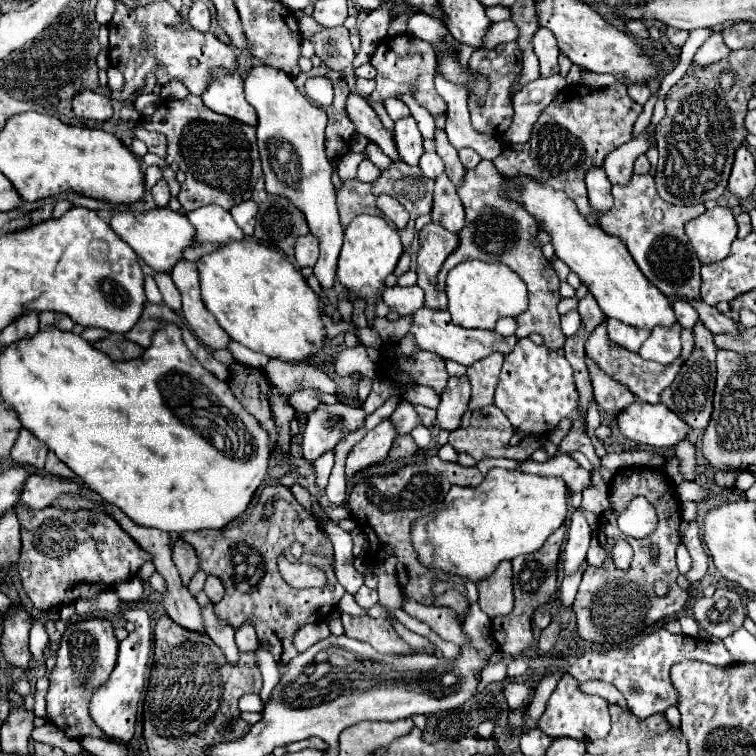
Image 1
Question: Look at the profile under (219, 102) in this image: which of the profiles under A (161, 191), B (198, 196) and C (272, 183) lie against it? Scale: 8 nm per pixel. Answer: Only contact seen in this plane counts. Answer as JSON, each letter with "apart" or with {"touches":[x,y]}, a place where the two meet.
{"A":"apart","B":{"touches":[226,115]},"C":{"touches":[249,102]}}

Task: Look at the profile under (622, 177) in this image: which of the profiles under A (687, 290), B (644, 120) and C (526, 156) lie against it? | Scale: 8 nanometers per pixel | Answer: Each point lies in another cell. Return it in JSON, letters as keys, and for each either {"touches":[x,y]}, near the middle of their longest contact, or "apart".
{"A":{"touches":[624,183]},"B":{"touches":[641,132]},"C":{"touches":[614,149]}}

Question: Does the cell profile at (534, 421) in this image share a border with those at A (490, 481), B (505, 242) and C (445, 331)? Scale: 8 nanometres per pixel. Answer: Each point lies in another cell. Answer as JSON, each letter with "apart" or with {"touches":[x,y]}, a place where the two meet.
{"A":"apart","B":{"touches":[549,347]},"C":{"touches":[513,348]}}

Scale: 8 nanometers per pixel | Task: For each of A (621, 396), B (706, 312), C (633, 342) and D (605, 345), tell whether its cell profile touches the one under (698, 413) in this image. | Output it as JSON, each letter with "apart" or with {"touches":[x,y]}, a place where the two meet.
{"A":"apart","B":{"touches":[706,327]},"C":"apart","D":{"touches":[671,382]}}

